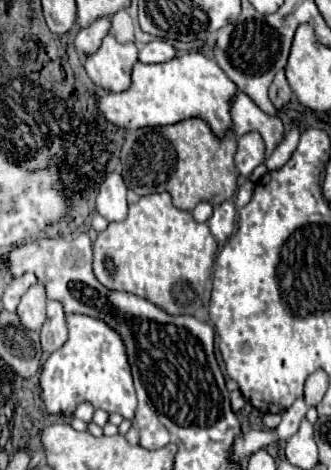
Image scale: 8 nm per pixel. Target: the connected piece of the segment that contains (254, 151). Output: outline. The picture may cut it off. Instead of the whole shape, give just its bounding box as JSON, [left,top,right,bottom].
[235,132,265,176]

